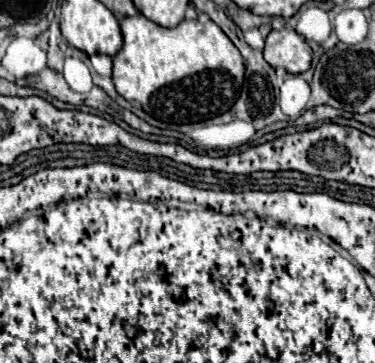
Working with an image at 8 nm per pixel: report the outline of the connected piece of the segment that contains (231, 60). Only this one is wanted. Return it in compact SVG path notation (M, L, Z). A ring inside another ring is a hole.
M138 13L134 17L126 17L120 23L120 29L124 45L112 59L112 81L126 101L136 101L154 119L164 123L200 123L226 113L236 103L244 81L242 55L214 21L200 23L184 19L172 29L164 29Z

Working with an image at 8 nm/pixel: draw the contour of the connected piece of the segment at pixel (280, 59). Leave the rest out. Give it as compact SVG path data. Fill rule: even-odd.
M290 27L270 31L266 37L264 59L276 69L282 67L288 73L304 73L312 61L310 45Z

